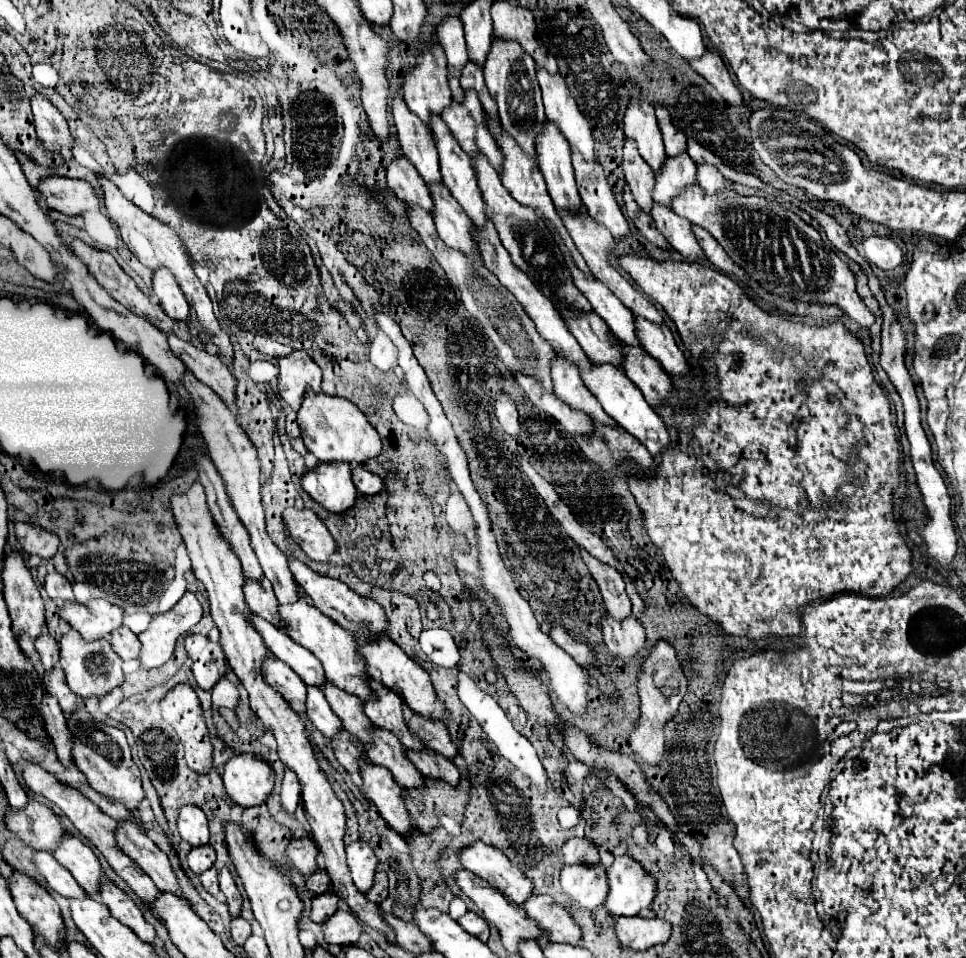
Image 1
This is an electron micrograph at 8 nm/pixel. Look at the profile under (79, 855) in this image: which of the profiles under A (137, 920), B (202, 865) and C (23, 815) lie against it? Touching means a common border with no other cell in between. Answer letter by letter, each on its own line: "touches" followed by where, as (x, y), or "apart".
A: touches (99, 889)
B: apart
C: touches (57, 842)

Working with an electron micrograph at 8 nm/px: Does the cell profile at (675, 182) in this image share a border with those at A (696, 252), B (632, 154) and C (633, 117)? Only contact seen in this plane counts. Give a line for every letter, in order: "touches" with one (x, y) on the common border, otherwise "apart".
A: touches (662, 203)
B: touches (653, 188)
C: touches (661, 164)

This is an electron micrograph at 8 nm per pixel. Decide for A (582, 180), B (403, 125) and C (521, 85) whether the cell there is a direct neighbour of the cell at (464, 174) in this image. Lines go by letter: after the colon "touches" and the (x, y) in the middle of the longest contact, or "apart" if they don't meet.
A: apart
B: touches (436, 150)
C: apart

